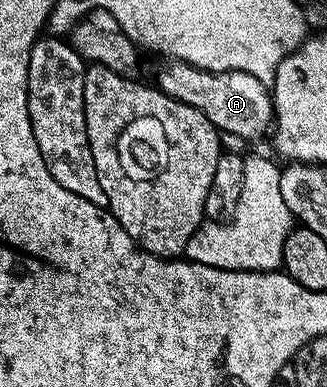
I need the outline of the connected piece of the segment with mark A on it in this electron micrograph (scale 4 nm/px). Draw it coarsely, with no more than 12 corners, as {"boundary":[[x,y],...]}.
{"boundary":[[169,64],[158,89],[218,131],[272,129],[266,83],[245,72]]}

